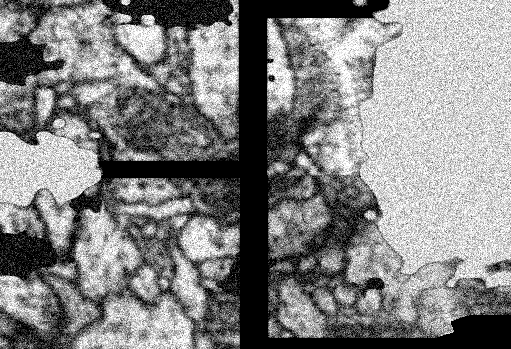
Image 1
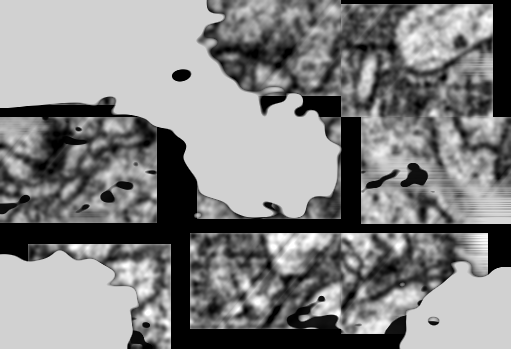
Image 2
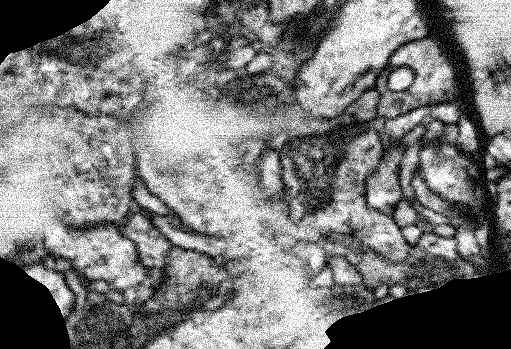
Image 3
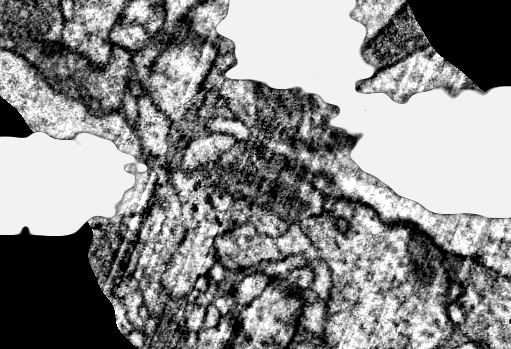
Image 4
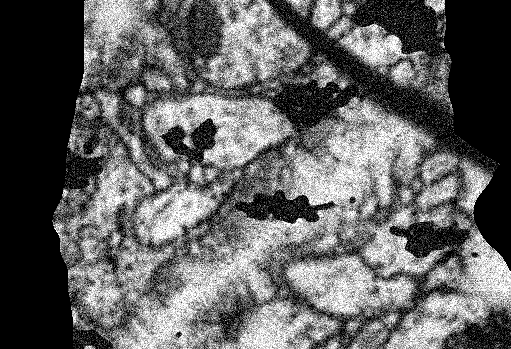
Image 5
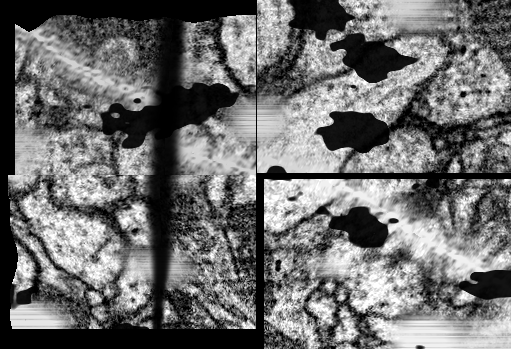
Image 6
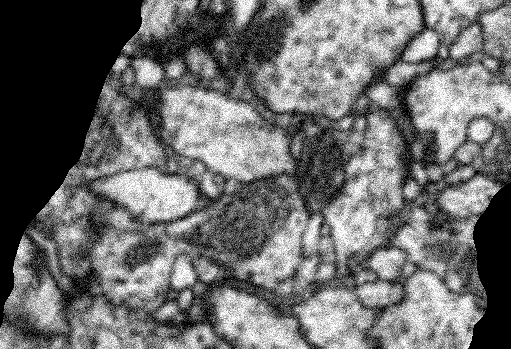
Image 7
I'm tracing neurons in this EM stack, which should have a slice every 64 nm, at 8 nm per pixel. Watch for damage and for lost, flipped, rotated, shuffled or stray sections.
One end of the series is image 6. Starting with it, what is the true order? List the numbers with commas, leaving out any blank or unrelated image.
6, 2, 3, 4, 1, 7, 5

